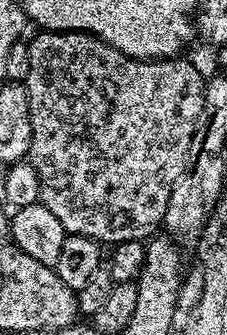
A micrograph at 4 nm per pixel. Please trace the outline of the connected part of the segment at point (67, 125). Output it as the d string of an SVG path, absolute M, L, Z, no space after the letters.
M40 29L38 33L35 39L27 42L29 76L25 85L29 96L29 124L33 124L29 161L37 172L39 201L45 208L49 208L49 212L53 212L53 216L57 216L57 220L61 220L61 228L76 239L90 240L100 244L143 242L150 239L158 231L155 229L163 226L165 208L169 204L169 192L173 192L173 184L177 184L177 176L185 172L189 144L199 126L199 117L205 104L203 91L205 74L202 74L191 62L130 58L128 54L113 48L95 34L44 29Z

